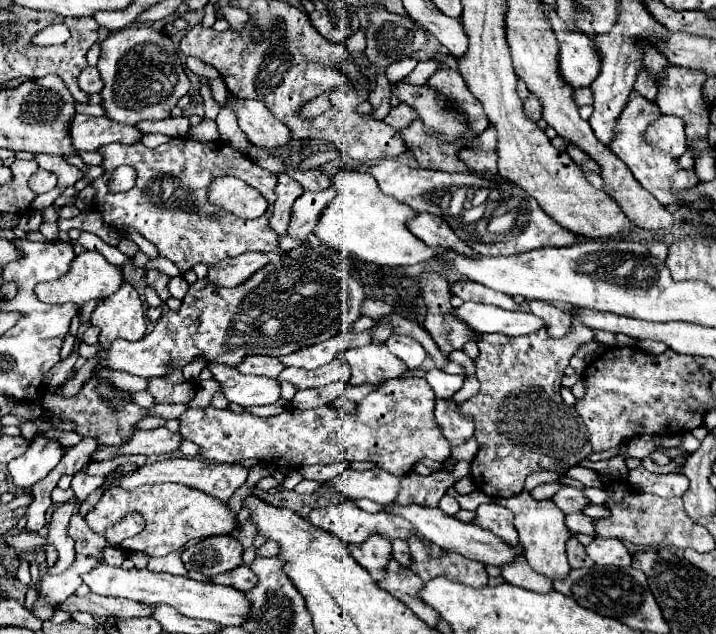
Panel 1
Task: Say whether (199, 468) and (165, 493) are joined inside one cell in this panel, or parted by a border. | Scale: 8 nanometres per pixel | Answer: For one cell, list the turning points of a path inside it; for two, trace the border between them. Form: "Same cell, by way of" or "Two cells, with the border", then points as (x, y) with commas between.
Two cells, with the border (126, 491), (134, 491), (137, 487), (148, 484), (171, 482), (192, 487), (222, 501)

